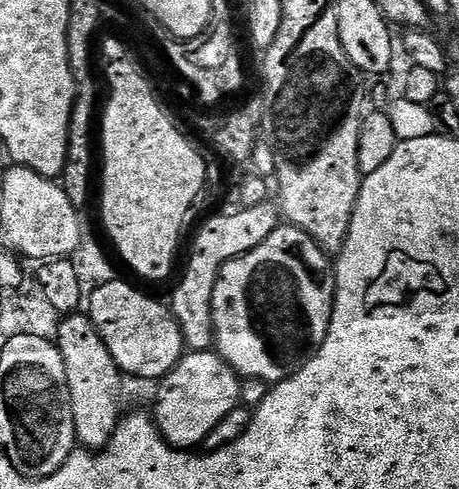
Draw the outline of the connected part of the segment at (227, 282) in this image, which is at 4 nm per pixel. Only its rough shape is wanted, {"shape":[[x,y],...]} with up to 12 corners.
{"shape":[[279,225],[218,270],[216,354],[283,383],[334,312],[334,267]]}

